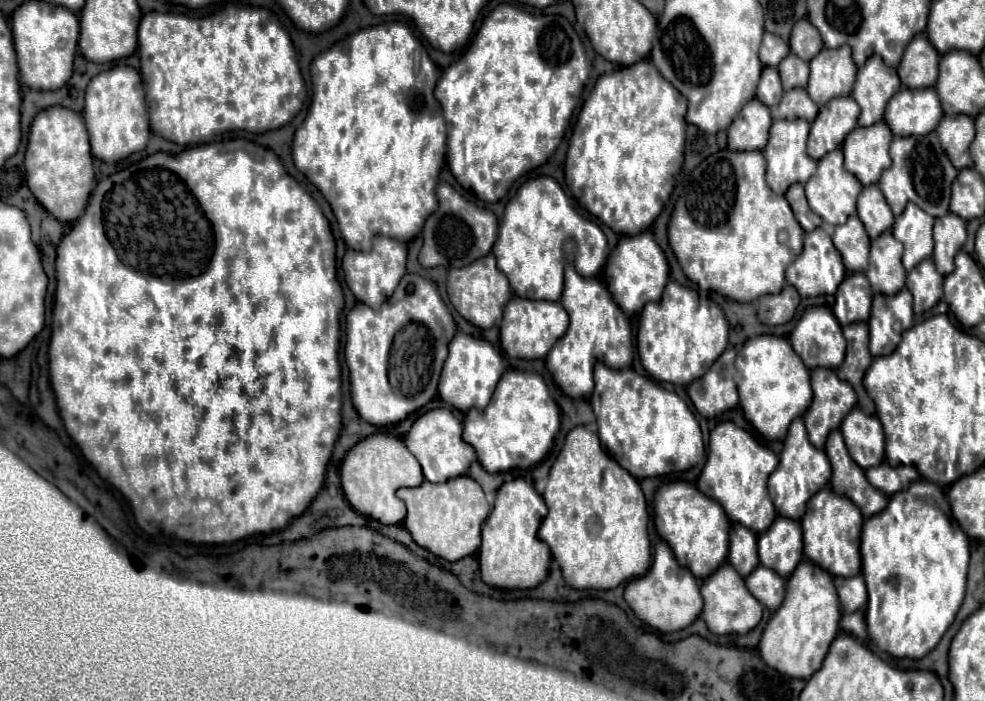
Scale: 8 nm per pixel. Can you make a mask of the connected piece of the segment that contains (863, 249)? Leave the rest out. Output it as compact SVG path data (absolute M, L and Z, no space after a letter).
M849 217L845 225L835 227L833 245L841 253L847 271L865 271L869 259L869 235L859 217Z

